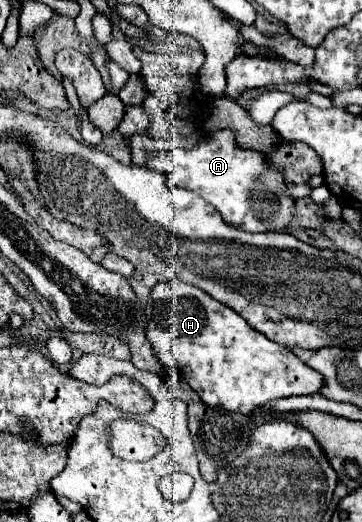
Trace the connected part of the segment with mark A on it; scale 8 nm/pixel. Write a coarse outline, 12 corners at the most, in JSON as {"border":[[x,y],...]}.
{"border":[[234,132],[152,152],[146,168],[230,226],[284,232],[296,200]]}

